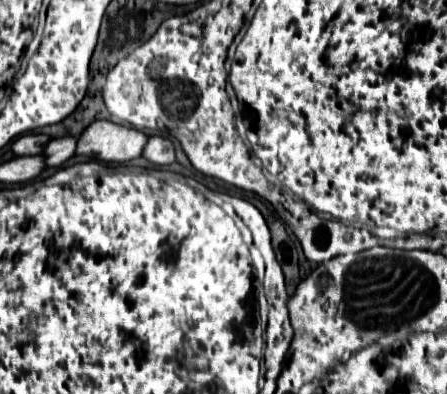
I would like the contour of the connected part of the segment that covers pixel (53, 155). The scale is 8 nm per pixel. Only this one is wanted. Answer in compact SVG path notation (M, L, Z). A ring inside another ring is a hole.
M73 136L53 138L43 152L43 156L47 158L47 166L61 166L75 154L75 148L77 148L77 138Z

